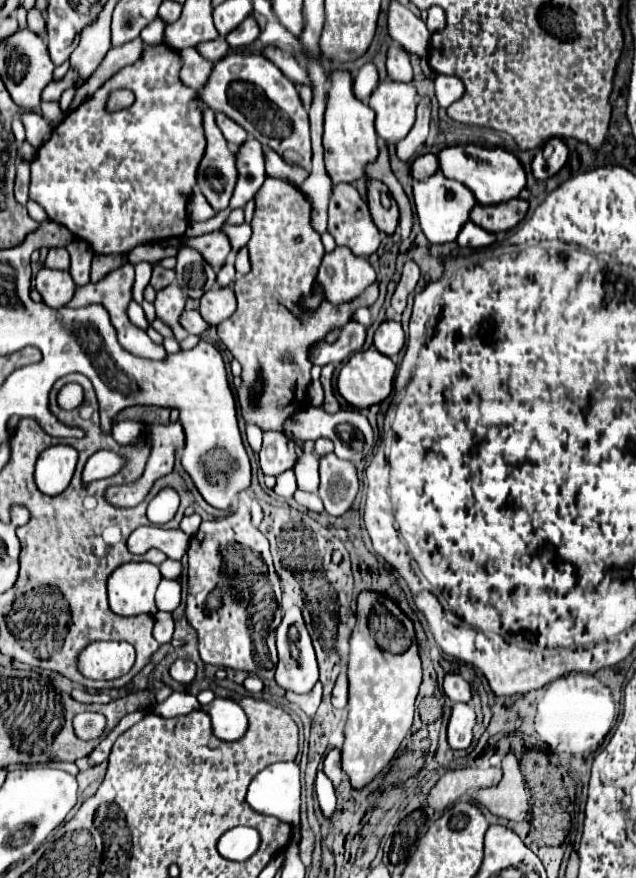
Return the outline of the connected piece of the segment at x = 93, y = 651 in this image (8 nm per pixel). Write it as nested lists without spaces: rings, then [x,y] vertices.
[[[118,641],[92,643],[80,657],[80,669],[90,679],[118,679],[134,665],[136,653],[132,645]]]

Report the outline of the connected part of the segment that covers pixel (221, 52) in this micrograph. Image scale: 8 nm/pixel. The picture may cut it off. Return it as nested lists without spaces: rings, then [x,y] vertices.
[[[222,37],[214,39],[214,41],[206,41],[202,45],[196,47],[206,59],[210,61],[222,61],[222,57],[226,57],[226,53],[232,53],[234,49],[230,45],[226,45],[226,41]]]

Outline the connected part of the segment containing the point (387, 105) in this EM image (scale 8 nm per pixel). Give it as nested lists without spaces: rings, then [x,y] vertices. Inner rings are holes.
[[[384,79],[370,95],[368,105],[376,113],[376,133],[386,143],[398,143],[414,125],[416,89],[412,83]]]

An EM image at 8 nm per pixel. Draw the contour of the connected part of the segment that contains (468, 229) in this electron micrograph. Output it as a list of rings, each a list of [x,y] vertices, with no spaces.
[[[468,221],[468,223],[462,227],[462,231],[460,231],[460,235],[458,235],[456,241],[458,241],[460,247],[474,247],[474,249],[478,249],[478,247],[490,245],[494,239],[496,239],[496,237],[494,237],[492,233],[484,231],[482,227],[474,225],[472,221]]]

